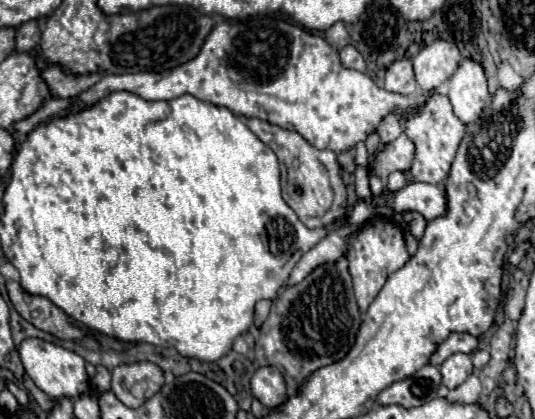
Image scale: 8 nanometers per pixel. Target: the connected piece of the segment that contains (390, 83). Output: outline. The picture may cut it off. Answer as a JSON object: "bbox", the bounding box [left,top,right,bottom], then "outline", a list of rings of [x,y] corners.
{"bbox":[384,58,418,96],"outline":[[[408,58],[392,62],[386,70],[386,80],[384,82],[386,82],[384,90],[388,90],[388,92],[396,92],[396,94],[404,94],[404,96],[418,92],[412,62]]]}

